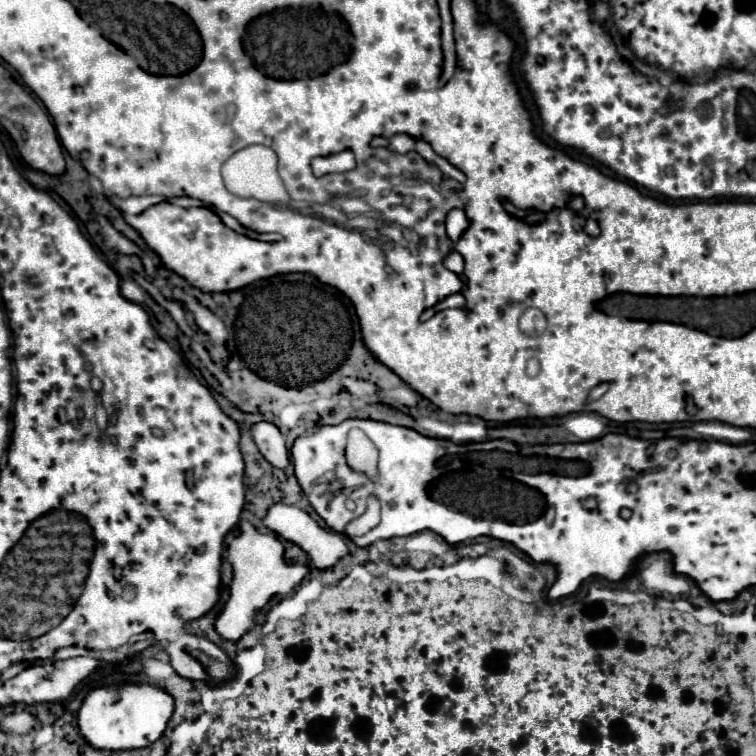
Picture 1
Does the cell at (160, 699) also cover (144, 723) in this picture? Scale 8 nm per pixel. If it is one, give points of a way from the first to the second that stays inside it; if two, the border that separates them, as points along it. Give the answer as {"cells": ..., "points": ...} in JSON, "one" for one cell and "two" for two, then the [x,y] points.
{"cells":"one","points":[[149,708]]}

